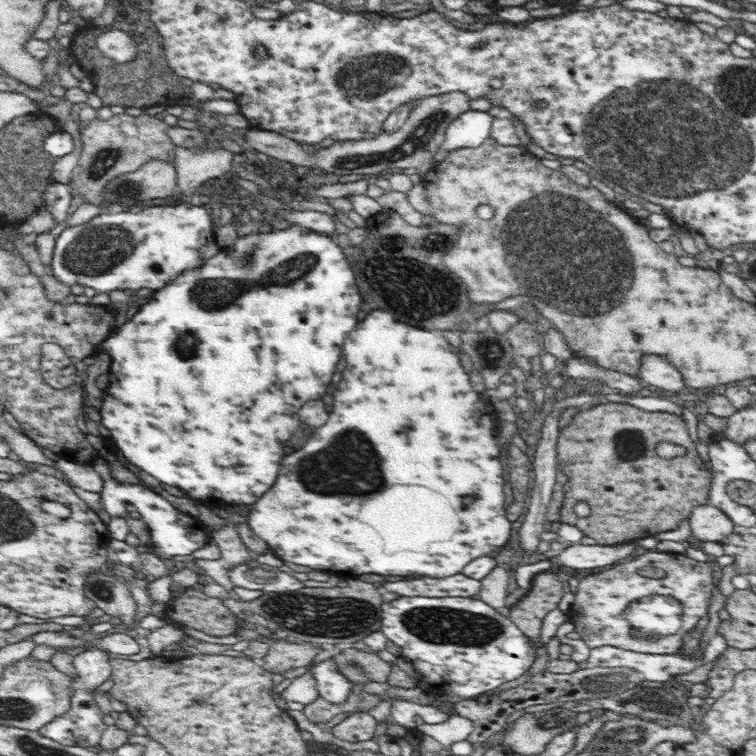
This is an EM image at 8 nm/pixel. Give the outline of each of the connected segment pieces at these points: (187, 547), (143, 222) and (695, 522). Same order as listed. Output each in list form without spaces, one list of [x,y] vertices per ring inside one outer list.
[[[102,457],[96,458],[92,464],[96,472],[102,478],[104,485],[100,492],[103,504],[110,504],[112,498],[120,500],[120,502],[130,502],[136,506],[136,510],[140,512],[141,519],[148,525],[151,542],[149,545],[155,549],[155,554],[161,558],[176,560],[179,556],[192,554],[194,550],[204,548],[211,538],[211,533],[207,532],[206,527],[198,520],[194,520],[194,516],[186,515],[183,512],[178,512],[166,498],[162,498],[160,494],[146,490],[142,486],[134,486],[134,484],[118,483],[113,479],[111,467]]]
[[[176,204],[174,206],[150,206],[148,208],[144,208],[144,210],[132,211],[132,212],[113,212],[110,210],[105,210],[103,214],[100,216],[96,216],[96,218],[92,218],[88,223],[80,224],[79,226],[72,226],[66,228],[58,238],[55,239],[55,252],[52,263],[48,266],[49,272],[56,277],[56,279],[60,280],[60,283],[64,283],[68,286],[72,286],[73,284],[82,284],[82,286],[90,286],[90,288],[94,288],[98,293],[101,292],[112,292],[112,290],[126,290],[128,288],[138,291],[140,288],[151,288],[153,291],[156,289],[162,288],[166,286],[168,283],[176,280],[177,276],[188,270],[194,270],[194,268],[198,268],[205,264],[206,260],[212,258],[218,254],[221,250],[218,247],[215,238],[215,228],[213,227],[212,220],[210,218],[210,214],[200,206],[194,206],[192,204]]]
[[[710,504],[693,507],[688,523],[694,538],[702,542],[722,543],[736,530],[732,519],[728,518],[724,511]]]

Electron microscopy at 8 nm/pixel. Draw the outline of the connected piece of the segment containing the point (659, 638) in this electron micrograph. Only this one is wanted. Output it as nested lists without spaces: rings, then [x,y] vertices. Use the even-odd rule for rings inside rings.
[[[643,550],[624,563],[609,570],[590,574],[579,580],[578,591],[568,610],[568,617],[575,631],[590,648],[612,645],[616,648],[646,654],[676,653],[681,647],[681,638],[698,620],[707,616],[714,578],[707,561],[692,560],[685,553],[663,553],[657,550]],[[643,566],[662,568],[666,575],[661,579],[648,578],[639,573]]]

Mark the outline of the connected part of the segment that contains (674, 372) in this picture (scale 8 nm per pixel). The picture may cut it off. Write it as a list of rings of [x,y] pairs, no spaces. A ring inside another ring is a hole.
[[[648,354],[642,356],[637,378],[642,384],[651,384],[656,388],[677,393],[686,387],[678,369],[658,355]]]

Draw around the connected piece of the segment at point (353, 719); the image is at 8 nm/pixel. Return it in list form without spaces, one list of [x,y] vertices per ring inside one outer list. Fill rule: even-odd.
[[[350,713],[350,716],[334,726],[331,732],[334,737],[347,742],[363,742],[375,739],[374,733],[379,724],[369,713]]]

